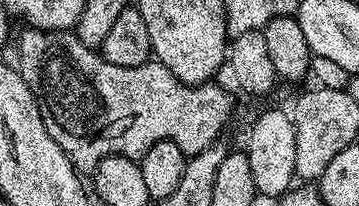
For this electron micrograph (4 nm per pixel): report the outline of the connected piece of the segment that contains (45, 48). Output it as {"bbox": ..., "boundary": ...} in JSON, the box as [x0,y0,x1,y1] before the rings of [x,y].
{"bbox":[16,27,234,173],"boundary":[[[38,27],[26,29],[26,32],[18,39],[18,63],[16,62],[16,67],[17,70],[21,71],[28,89],[32,89],[32,93],[36,97],[40,117],[44,121],[44,129],[48,129],[52,141],[56,141],[56,145],[60,145],[60,149],[64,149],[66,156],[73,161],[75,171],[79,173],[93,172],[98,162],[104,157],[112,157],[113,155],[141,157],[148,149],[152,149],[152,145],[156,145],[156,141],[172,141],[176,145],[180,145],[180,149],[187,157],[195,155],[223,138],[222,130],[229,125],[230,118],[234,115],[233,97],[224,88],[217,87],[217,82],[200,83],[196,87],[190,87],[186,83],[180,82],[165,65],[157,61],[136,65],[135,67],[112,65],[95,48],[84,45],[84,41],[80,41],[73,30],[41,31]]]}

